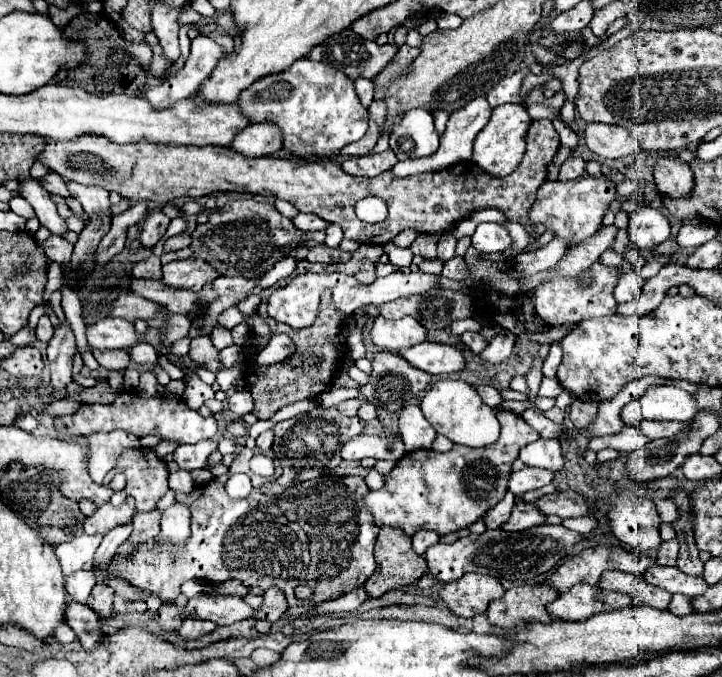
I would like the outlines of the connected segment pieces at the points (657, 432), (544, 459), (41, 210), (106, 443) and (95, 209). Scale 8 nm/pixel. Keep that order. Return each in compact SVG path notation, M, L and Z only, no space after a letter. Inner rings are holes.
M642 420L640 430L650 440L658 440L658 438L670 438L670 436L674 436L676 432L680 432L682 426L688 426L688 422Z
M536 440L534 444L528 444L520 450L520 460L526 466L536 466L536 468L546 468L552 472L562 470L564 466L564 456L560 450L560 442L556 440Z
M34 178L24 180L20 196L30 202L30 206L36 212L36 218L40 220L40 224L44 228L48 228L56 236L64 236L68 232L68 226L66 226L64 218L58 214L56 204L52 202L50 194L40 186L38 180L34 180Z
M114 430L114 432L98 432L88 436L88 443L92 448L90 454L90 476L96 484L102 484L108 470L114 468L116 456L124 448L138 448L140 438L132 436L126 430Z
M68 182L68 190L70 190L70 196L76 198L82 204L88 218L92 218L92 216L112 218L108 192L104 188L84 186L84 184L78 184L78 182Z

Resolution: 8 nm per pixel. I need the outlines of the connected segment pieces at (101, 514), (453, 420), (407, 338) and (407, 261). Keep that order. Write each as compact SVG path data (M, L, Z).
M130 496L120 506L112 506L110 502L106 502L98 506L92 516L86 518L84 532L86 534L106 534L120 524L128 524L132 520L132 514L134 514L134 498Z
M438 380L438 382L434 382L432 388L428 390L428 394L422 398L420 408L424 412L424 418L432 424L432 428L438 434L450 438L454 444L478 448L478 446L486 446L486 444L492 444L494 440L498 440L500 424L496 420L494 408L484 404L482 398L478 396L478 392L462 380Z
M376 316L370 336L380 350L396 352L424 342L426 328L412 316L404 316L400 320L388 320L384 316Z
M388 242L388 244L384 244L382 248L384 248L384 252L388 254L390 264L400 266L400 268L410 268L412 256L414 256L410 248L400 248L400 246L396 246L394 242Z

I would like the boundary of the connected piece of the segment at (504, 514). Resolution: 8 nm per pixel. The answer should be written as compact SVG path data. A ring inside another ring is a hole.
M506 492L506 496L484 514L484 524L486 528L500 528L500 524L504 524L512 512L512 506L516 504L516 496L512 496L510 492Z

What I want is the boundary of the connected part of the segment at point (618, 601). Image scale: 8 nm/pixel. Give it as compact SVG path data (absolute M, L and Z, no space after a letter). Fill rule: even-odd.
M580 582L580 584L574 584L566 594L560 594L554 602L550 602L546 610L554 620L582 622L594 614L612 612L624 606L630 606L630 602L632 600L626 594L606 592L598 586Z

